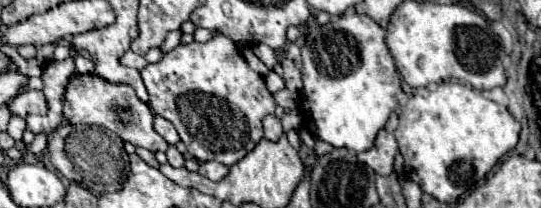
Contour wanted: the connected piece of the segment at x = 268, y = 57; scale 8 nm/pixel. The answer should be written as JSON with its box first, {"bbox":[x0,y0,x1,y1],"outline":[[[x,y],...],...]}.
{"bbox":[252,44,278,70],"outline":[[[258,44],[258,46],[254,46],[254,48],[252,48],[252,52],[254,52],[254,54],[256,54],[256,56],[258,56],[266,66],[268,66],[268,70],[272,70],[272,68],[276,66],[276,62],[278,62],[278,60],[276,60],[276,52],[274,52],[274,50],[270,50],[268,46]]]}

